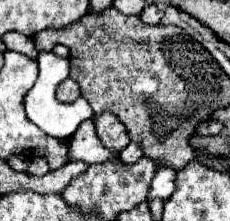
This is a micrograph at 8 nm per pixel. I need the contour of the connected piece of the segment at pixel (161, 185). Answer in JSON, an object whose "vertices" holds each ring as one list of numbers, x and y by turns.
{"vertices":[[159,167,153,181,147,199,169,199,175,189,175,171,171,167]]}

